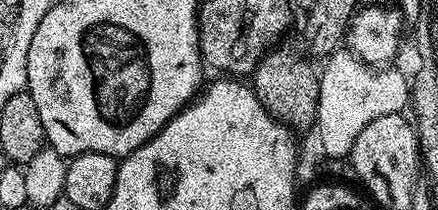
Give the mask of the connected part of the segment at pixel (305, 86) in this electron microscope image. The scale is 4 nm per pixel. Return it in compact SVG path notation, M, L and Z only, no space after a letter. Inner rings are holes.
M277 44L265 53L250 75L250 84L271 117L296 131L311 130L316 123L320 79L317 70L312 70L313 62L299 48L296 50L294 46L284 44Z

